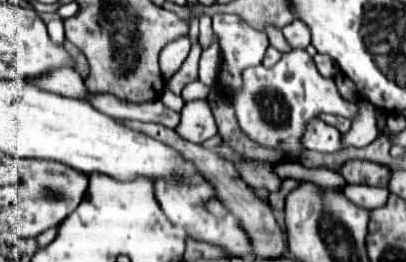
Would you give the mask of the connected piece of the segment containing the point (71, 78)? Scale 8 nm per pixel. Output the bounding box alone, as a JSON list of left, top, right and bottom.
[28,68,90,100]

